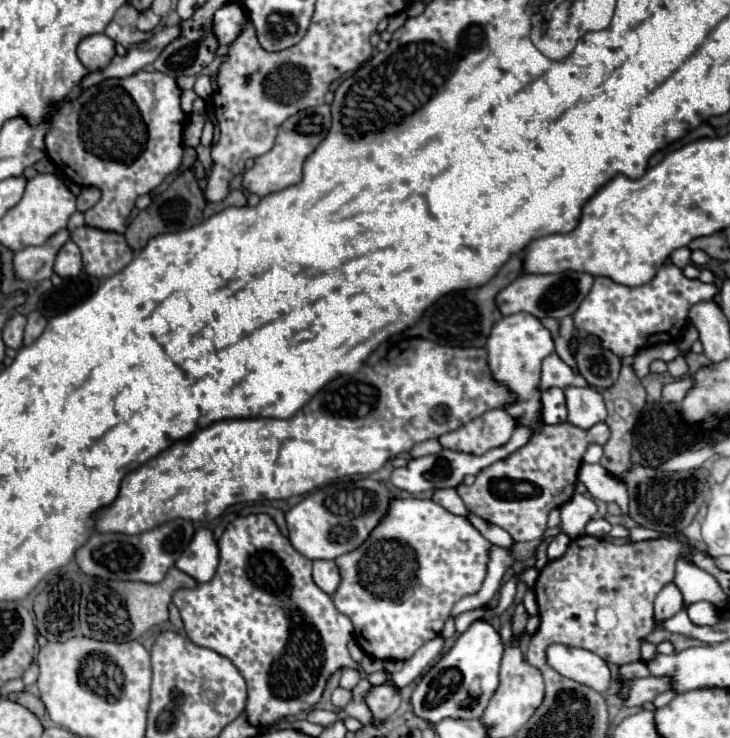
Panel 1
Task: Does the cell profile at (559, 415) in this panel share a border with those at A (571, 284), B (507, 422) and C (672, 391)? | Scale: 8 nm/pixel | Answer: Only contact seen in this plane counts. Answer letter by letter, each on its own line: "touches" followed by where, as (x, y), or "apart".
A: apart
B: apart
C: apart

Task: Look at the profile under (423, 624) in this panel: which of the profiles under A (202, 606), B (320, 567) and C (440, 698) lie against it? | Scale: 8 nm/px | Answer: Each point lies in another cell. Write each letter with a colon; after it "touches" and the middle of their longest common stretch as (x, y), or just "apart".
A: touches (420, 647)
B: touches (340, 576)
C: apart

